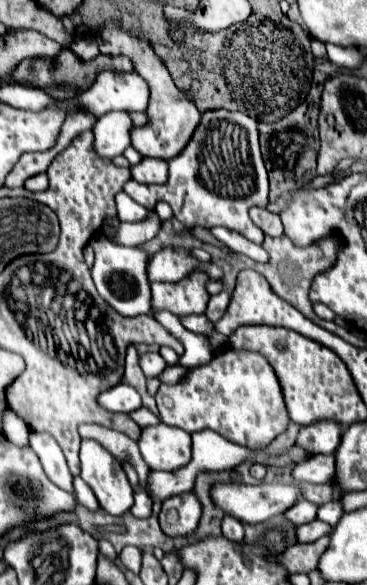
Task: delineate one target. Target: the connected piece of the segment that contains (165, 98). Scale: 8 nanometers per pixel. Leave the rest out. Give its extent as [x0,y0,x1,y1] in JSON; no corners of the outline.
[97,22,201,160]

